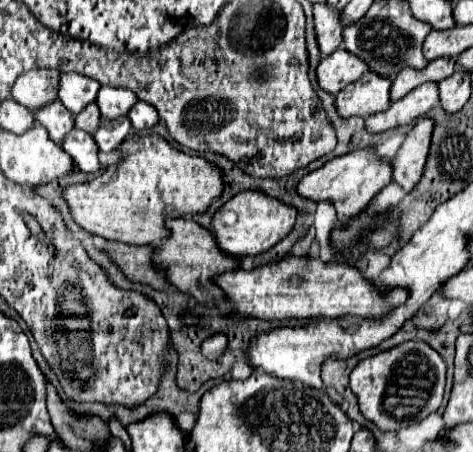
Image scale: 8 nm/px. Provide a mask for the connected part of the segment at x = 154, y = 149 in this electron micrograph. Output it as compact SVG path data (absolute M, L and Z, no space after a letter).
M134 134L130 140L124 140L120 146L120 162L108 166L100 176L96 176L90 182L72 184L64 192L64 200L70 208L72 220L86 232L114 240L124 244L148 244L148 246L160 246L168 238L168 230L164 228L166 218L182 218L182 216L194 216L200 212L206 212L210 202L214 202L222 192L222 174L216 166L206 162L198 156L188 156L176 148L172 148L164 138L156 134L138 136Z

